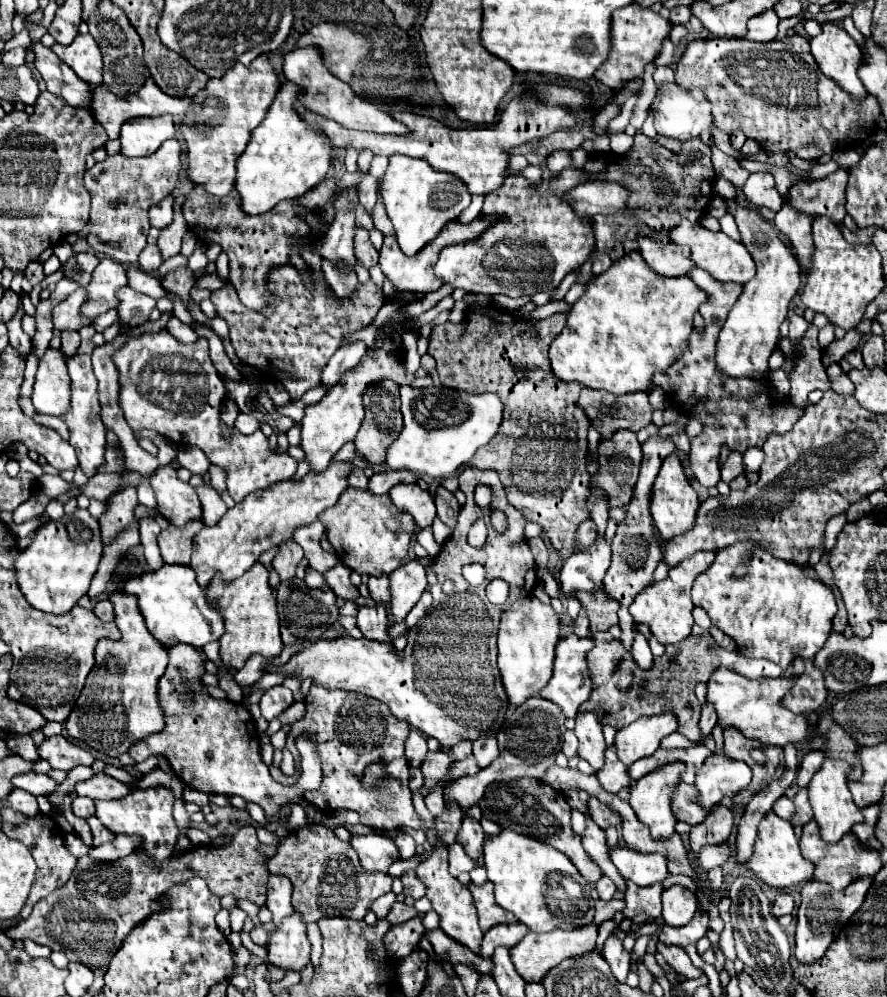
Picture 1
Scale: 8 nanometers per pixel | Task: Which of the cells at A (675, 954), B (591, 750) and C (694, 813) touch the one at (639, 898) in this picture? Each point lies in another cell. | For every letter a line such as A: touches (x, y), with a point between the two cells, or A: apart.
A: apart
B: apart
C: apart

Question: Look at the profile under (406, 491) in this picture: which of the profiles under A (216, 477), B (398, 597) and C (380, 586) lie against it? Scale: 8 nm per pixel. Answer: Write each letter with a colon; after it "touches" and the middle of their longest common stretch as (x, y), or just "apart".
A: apart
B: apart
C: apart

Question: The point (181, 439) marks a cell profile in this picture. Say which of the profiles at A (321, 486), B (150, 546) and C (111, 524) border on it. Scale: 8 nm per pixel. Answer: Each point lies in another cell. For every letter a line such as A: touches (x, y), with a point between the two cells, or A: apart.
A: touches (263, 488)
B: apart
C: apart

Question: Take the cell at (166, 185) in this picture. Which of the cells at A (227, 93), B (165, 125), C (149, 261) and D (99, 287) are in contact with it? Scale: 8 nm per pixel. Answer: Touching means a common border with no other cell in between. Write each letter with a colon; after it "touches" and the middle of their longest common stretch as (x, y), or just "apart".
A: touches (182, 144)
B: touches (151, 153)
C: touches (139, 255)
D: touches (115, 260)

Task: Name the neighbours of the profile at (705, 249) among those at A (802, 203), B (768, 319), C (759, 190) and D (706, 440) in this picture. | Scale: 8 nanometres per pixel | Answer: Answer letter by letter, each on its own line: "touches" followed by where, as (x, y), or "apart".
A: apart
B: touches (753, 260)
C: apart
D: touches (716, 278)

